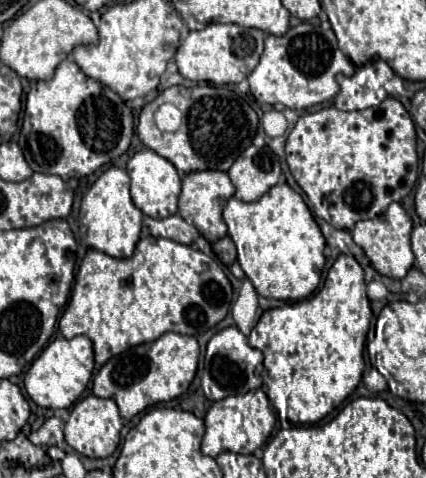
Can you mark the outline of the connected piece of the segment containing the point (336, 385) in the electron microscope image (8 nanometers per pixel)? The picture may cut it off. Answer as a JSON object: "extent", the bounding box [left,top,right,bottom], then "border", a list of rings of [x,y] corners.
{"extent":[249,254,371,424],"border":[[[341,254],[335,260],[323,282],[323,288],[309,300],[291,302],[281,308],[271,308],[263,312],[257,326],[249,334],[249,344],[261,350],[265,356],[263,364],[269,376],[266,394],[274,404],[280,419],[288,420],[291,424],[316,424],[357,388],[365,366],[363,350],[369,320],[371,320],[371,306],[365,294],[363,268],[351,254]]]}

